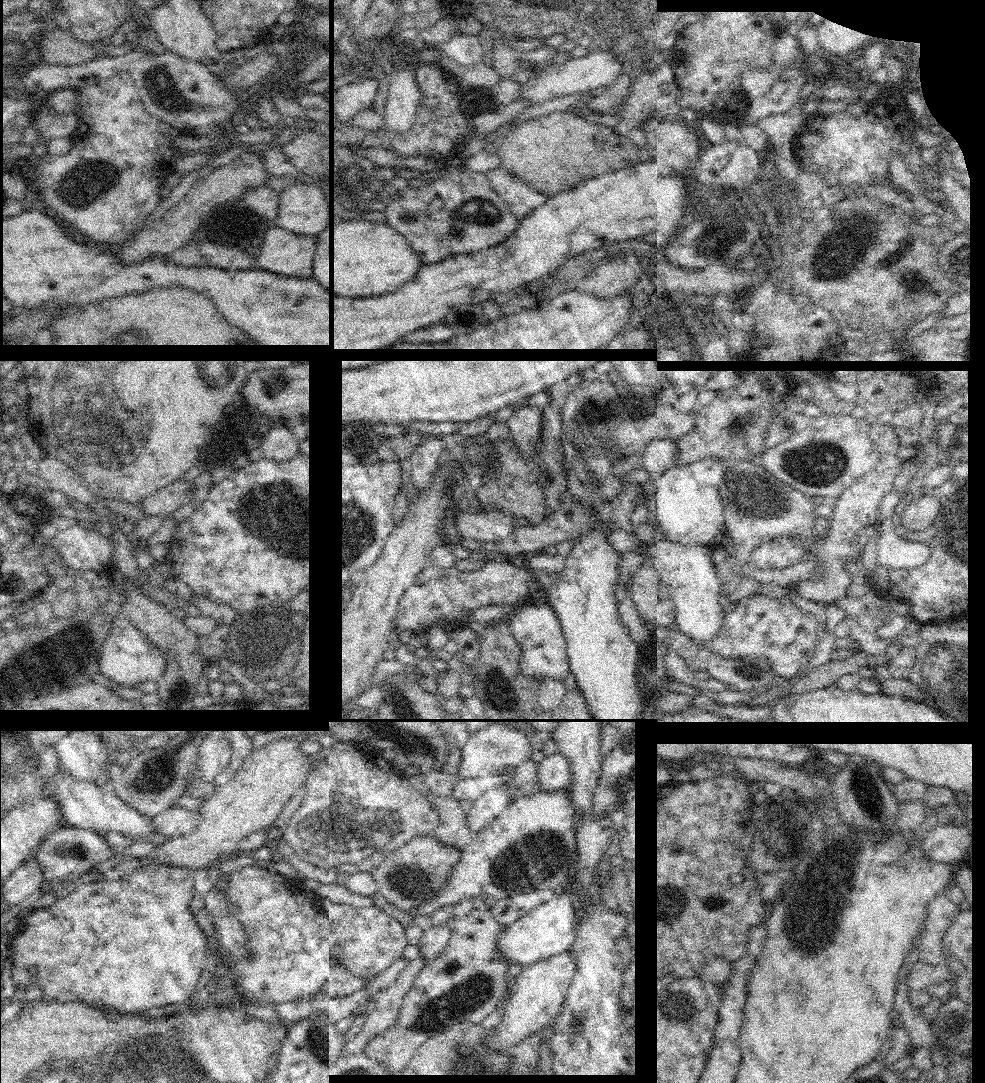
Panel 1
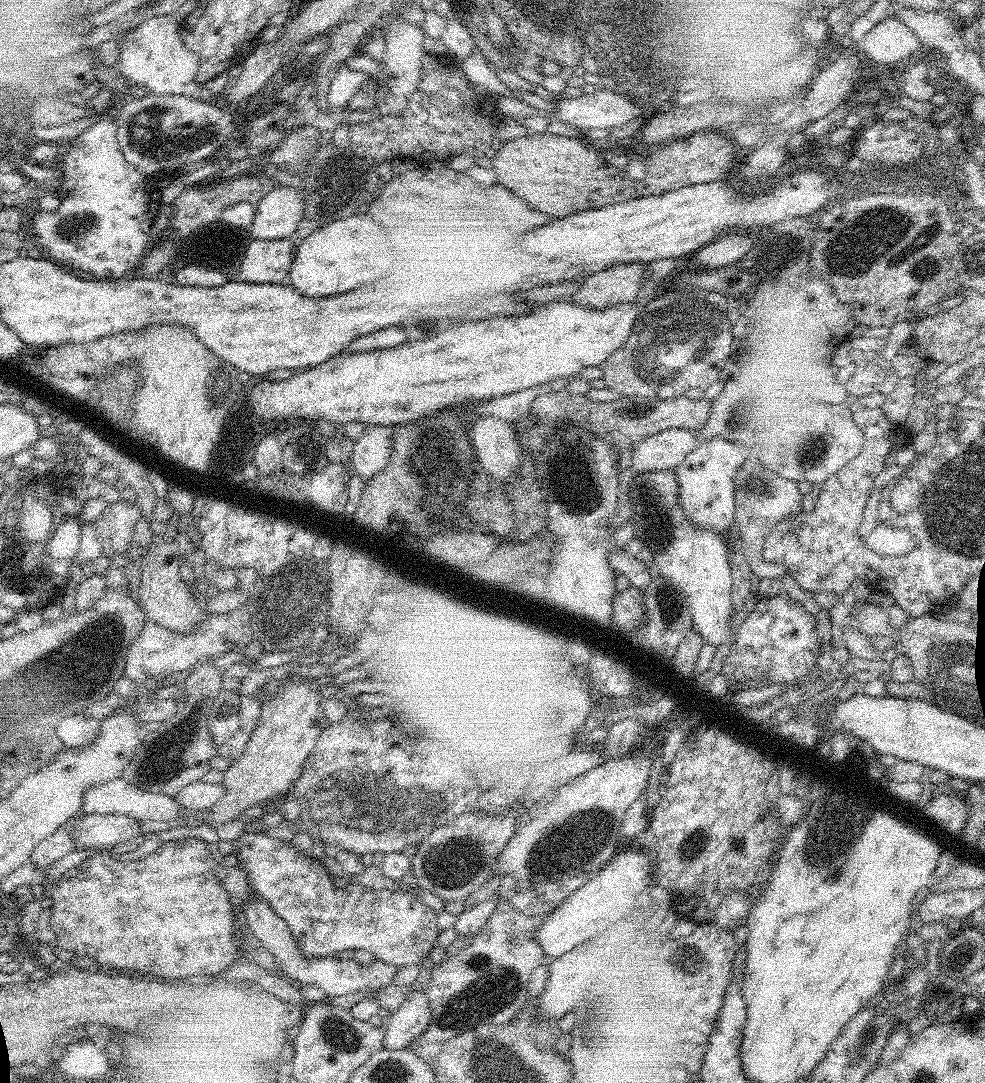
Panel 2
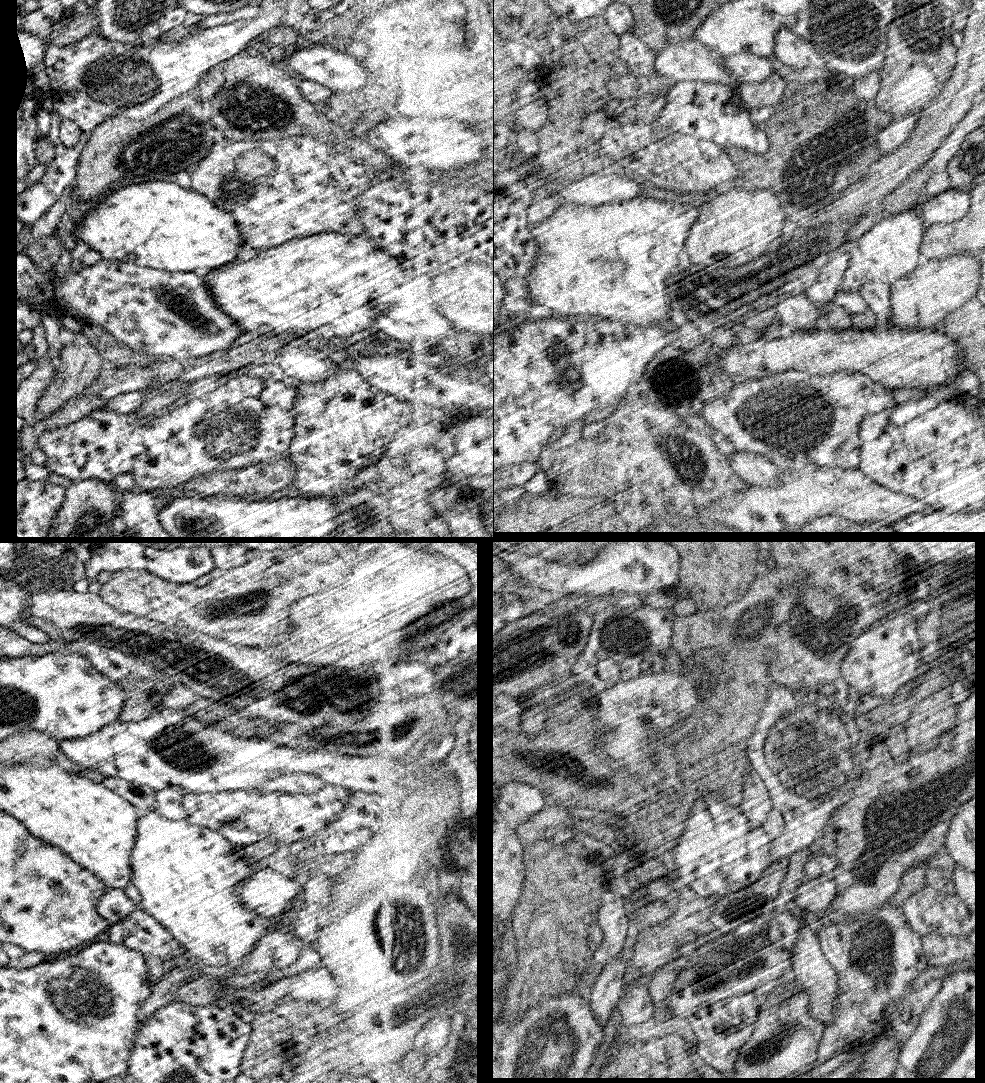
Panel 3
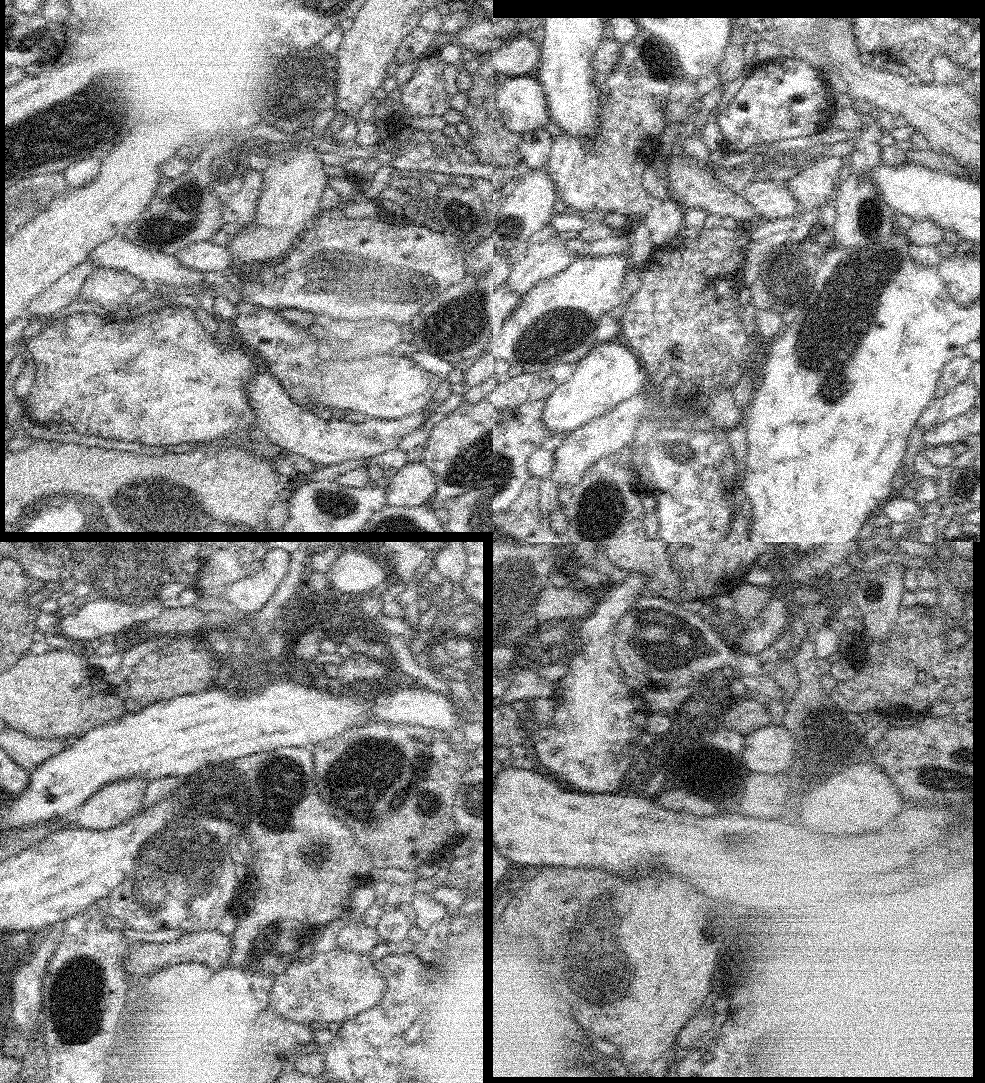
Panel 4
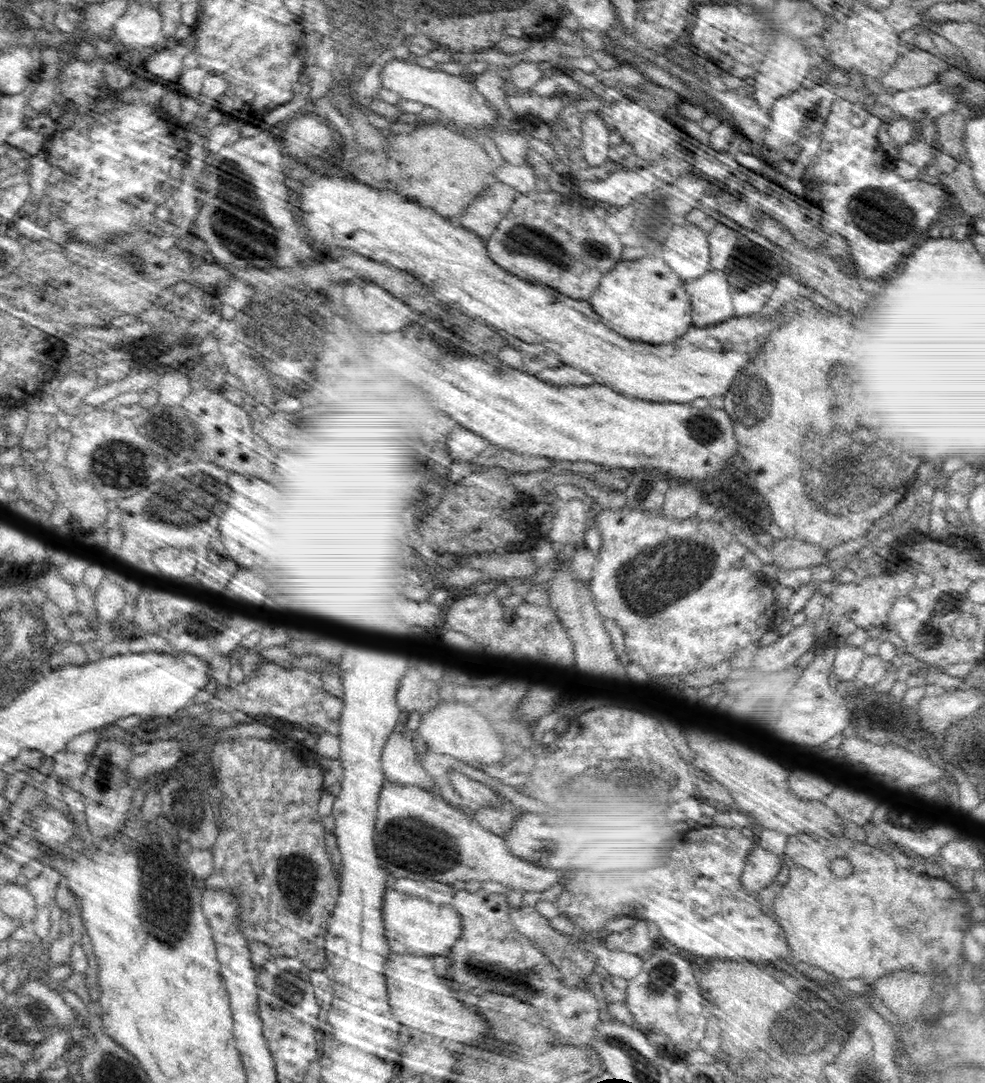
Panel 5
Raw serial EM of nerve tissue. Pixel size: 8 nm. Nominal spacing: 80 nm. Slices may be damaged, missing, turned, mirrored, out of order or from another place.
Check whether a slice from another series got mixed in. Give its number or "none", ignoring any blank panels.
3

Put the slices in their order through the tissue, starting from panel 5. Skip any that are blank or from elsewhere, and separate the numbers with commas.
5, 1, 2, 4

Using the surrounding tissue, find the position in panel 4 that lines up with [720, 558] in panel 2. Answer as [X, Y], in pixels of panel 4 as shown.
[719, 24]

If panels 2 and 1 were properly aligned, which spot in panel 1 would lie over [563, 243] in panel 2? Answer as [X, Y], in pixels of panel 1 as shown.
[569, 218]

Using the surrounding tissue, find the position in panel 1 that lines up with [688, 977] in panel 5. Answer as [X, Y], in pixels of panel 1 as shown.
[292, 1034]

